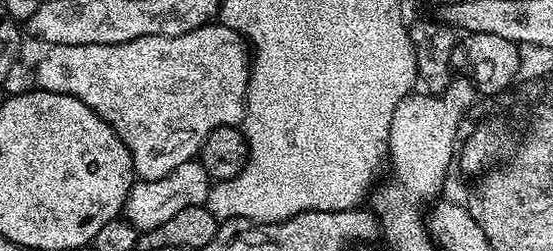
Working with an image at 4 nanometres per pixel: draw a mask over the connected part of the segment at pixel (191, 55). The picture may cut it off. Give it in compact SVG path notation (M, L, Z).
M210 23L187 35L147 35L114 45L50 45L44 51L37 65L36 88L71 95L95 110L127 147L140 180L163 179L175 167L194 160L211 131L244 122L251 53L245 38L226 25Z

